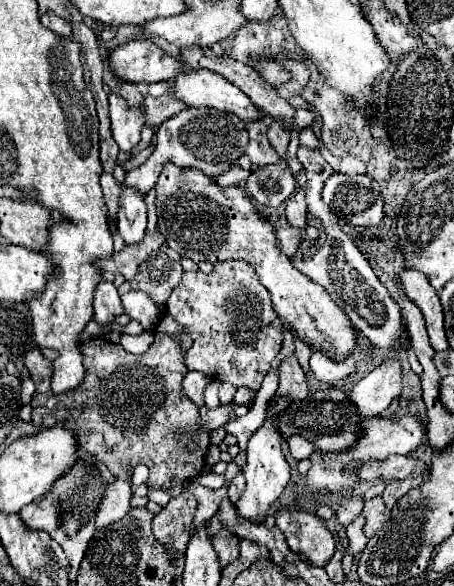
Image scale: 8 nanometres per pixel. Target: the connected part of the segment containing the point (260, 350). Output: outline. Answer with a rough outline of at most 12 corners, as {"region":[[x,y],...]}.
{"region":[[246,261],[186,271],[186,369],[258,393],[280,319]]}

